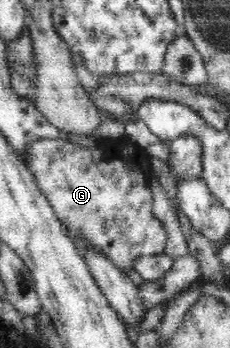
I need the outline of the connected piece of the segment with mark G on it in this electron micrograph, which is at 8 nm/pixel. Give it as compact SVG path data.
M126 136L119 140L105 140L98 147L104 151L104 155L99 162L92 162L89 147L82 147L60 137L39 139L28 144L25 164L73 242L77 235L85 237L89 247L105 253L117 268L127 274L134 269L136 258L161 254L166 247L166 230L152 211L152 192L149 188L153 176L152 157L145 147L131 142Z

